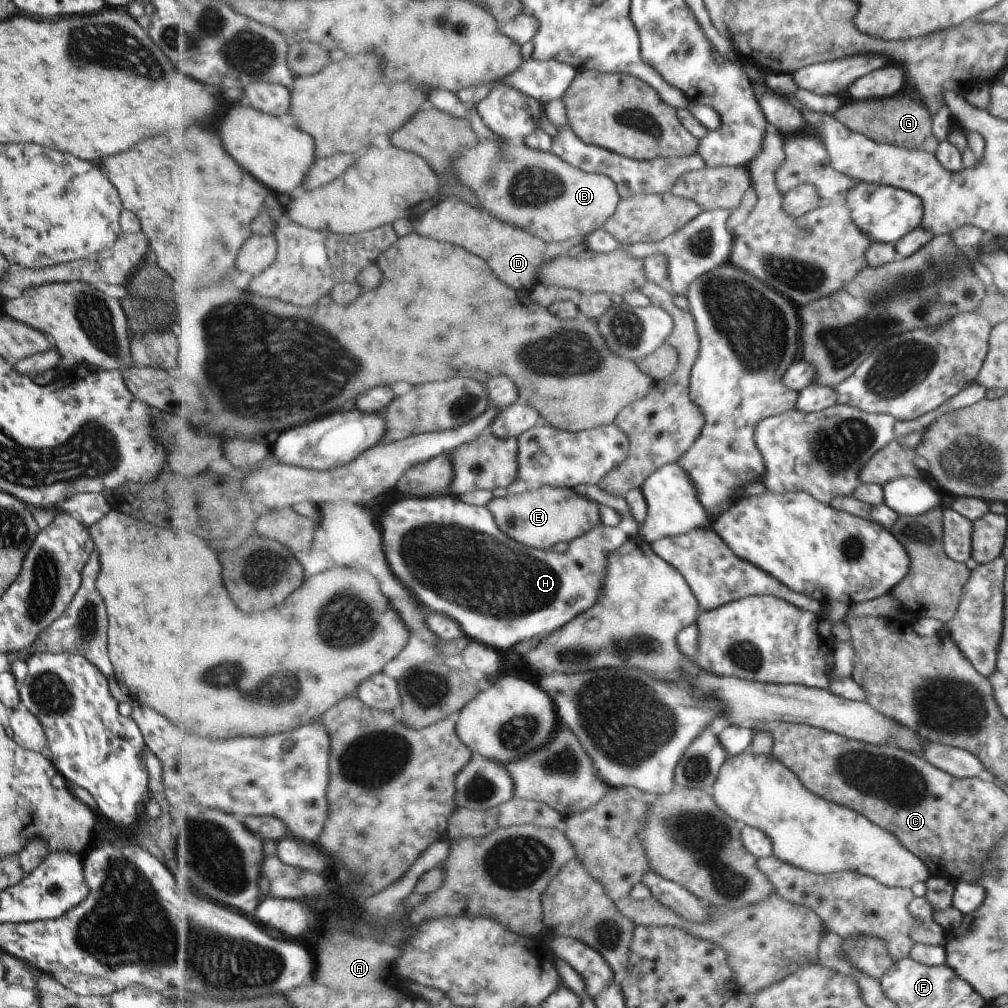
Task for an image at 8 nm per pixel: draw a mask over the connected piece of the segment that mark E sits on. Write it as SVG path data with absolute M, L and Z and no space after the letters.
M548 486L495 497L486 507L494 514L505 534L536 549L551 550L557 543L571 542L601 525L601 504L566 486Z

